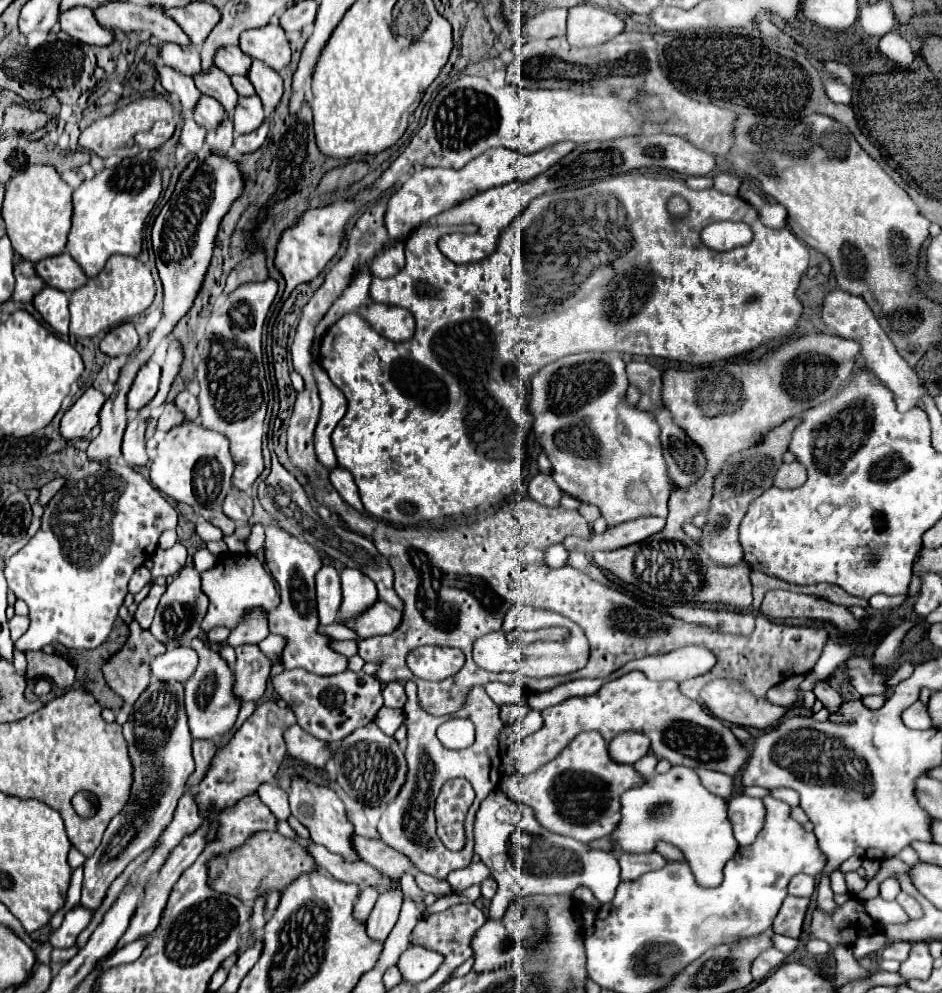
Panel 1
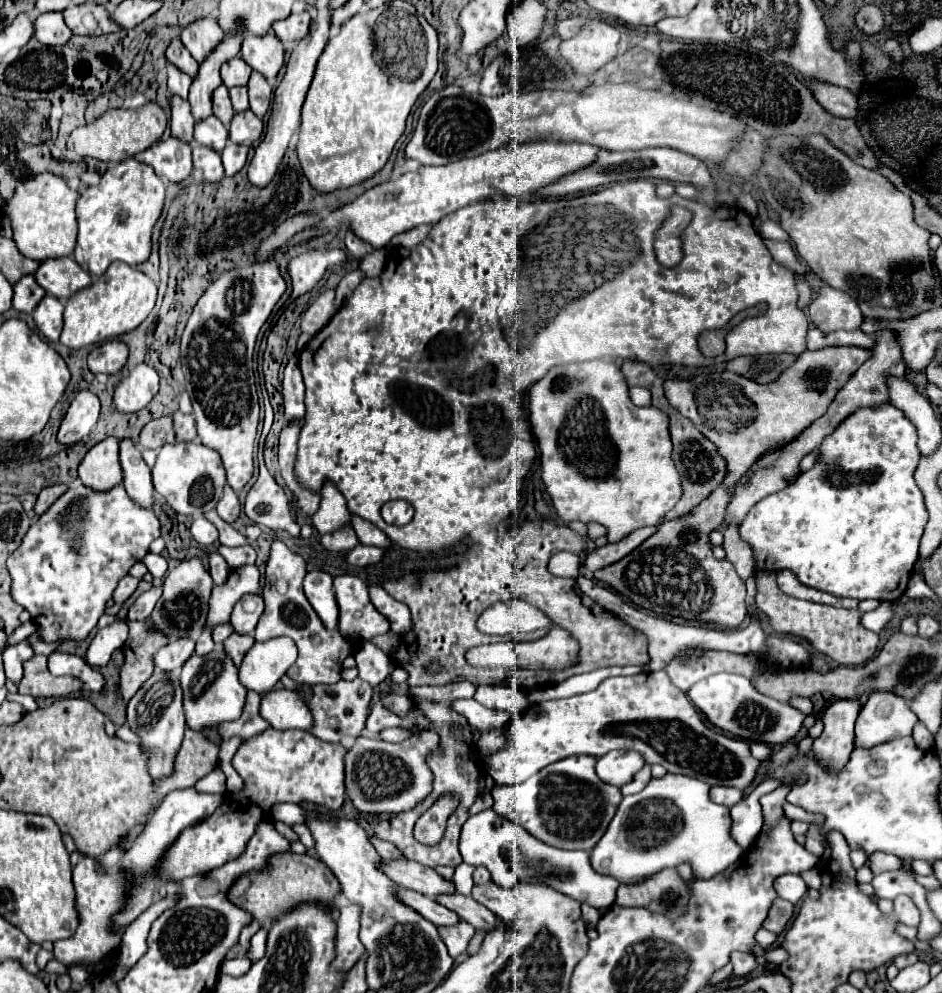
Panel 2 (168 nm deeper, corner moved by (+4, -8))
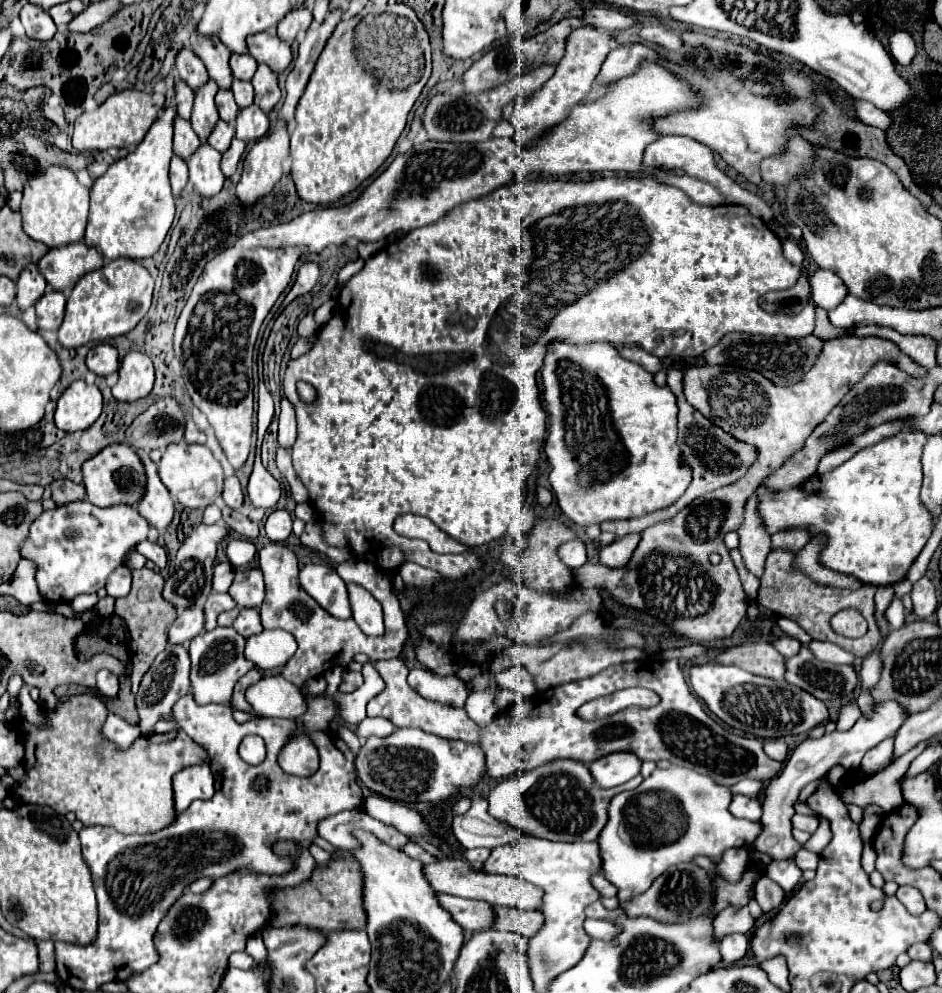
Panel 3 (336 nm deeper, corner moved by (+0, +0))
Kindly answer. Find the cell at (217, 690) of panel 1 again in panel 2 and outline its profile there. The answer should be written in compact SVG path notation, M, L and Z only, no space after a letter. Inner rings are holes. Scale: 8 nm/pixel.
M216 647L210 655L192 655L182 669L180 687L184 691L184 711L186 711L186 725L194 731L208 731L226 721L240 719L240 713L246 705L248 689L238 681L238 669L234 667L232 659L226 657L222 647Z

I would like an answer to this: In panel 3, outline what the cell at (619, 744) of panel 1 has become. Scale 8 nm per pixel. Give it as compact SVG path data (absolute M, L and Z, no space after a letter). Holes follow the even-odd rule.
M610 753L590 763L590 775L602 789L610 789L634 779L640 773L642 761L632 753Z

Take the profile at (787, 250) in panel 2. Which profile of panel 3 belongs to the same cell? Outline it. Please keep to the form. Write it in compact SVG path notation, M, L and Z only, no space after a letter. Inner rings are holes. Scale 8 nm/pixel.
M786 239L786 241L782 243L782 247L784 247L784 255L786 255L786 259L788 259L790 263L794 263L794 265L802 265L802 261L804 261L804 253L802 253L802 249L800 249L792 239Z

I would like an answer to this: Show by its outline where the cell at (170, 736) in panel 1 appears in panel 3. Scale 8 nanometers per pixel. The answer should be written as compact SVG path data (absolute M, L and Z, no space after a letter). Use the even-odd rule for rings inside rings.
M168 643L166 649L162 653L156 655L152 667L148 669L148 673L144 675L138 695L136 695L136 707L138 707L138 715L140 715L140 727L150 727L150 723L156 723L160 717L172 719L172 705L184 697L184 693L188 693L190 689L190 657L188 657L188 649L184 645L174 645Z

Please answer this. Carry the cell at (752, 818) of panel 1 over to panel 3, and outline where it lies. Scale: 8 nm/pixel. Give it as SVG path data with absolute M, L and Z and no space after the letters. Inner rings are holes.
M734 795L730 803L730 811L736 811L736 817L760 821L762 817L762 803L758 799L750 799L746 795Z

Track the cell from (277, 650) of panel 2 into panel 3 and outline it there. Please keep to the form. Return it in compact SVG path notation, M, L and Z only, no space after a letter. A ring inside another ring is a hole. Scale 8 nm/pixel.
M282 629L262 631L248 637L244 655L262 671L282 667L296 651L296 639Z

